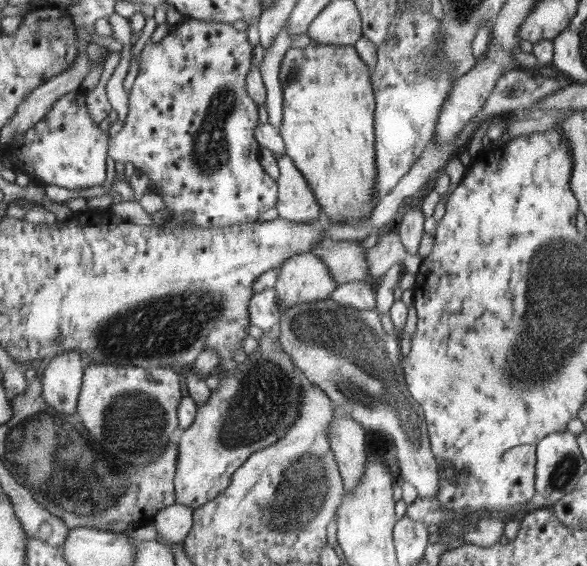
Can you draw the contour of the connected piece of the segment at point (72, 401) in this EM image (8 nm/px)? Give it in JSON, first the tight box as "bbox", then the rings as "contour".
{"bbox":[40,352,84,413],"contour":[[[66,352],[48,360],[40,370],[44,400],[58,411],[76,413],[84,368],[80,352]]]}

